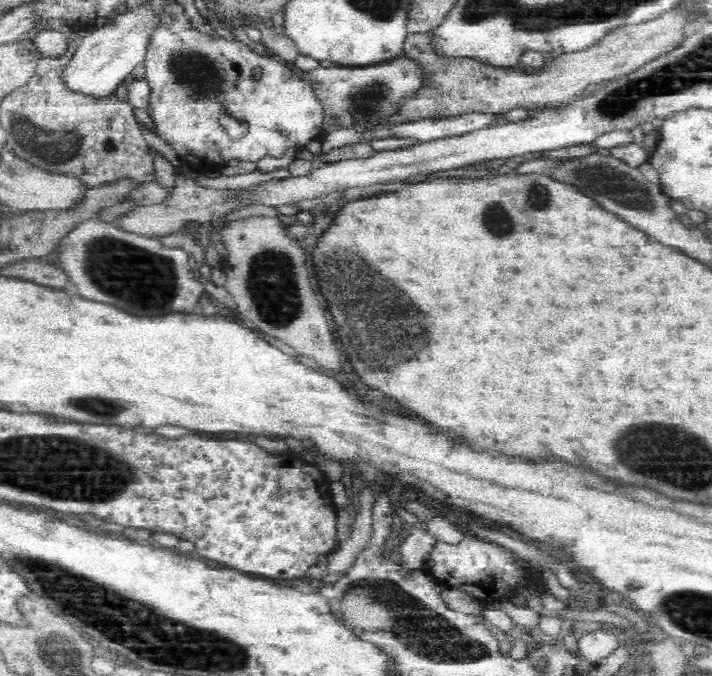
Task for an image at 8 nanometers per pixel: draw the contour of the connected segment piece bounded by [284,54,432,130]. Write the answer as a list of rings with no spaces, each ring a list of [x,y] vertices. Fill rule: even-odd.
[[[400,54],[399,56],[396,56],[394,58],[387,59],[386,61],[381,61],[380,63],[374,63],[374,66],[363,66],[363,67],[320,67],[316,70],[312,70],[312,72],[305,72],[301,68],[298,68],[295,64],[294,66],[288,66],[288,64],[284,64],[288,69],[290,69],[294,74],[296,74],[296,77],[299,80],[302,80],[302,83],[306,84],[307,86],[310,86],[310,89],[312,89],[312,93],[314,93],[314,97],[316,97],[316,101],[318,101],[318,105],[322,107],[322,120],[332,120],[336,126],[338,126],[339,129],[346,128],[346,130],[372,130],[374,126],[385,126],[388,127],[388,125],[392,122],[391,118],[398,114],[398,111],[408,102],[412,99],[415,99],[424,89],[427,89],[428,87],[431,87],[432,85],[432,75],[430,73],[426,73],[425,68],[419,63],[416,62],[414,59],[410,59],[407,56],[404,56]]]

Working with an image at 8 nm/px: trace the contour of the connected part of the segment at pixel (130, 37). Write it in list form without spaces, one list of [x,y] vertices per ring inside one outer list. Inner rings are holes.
[[[136,12],[118,15],[111,23],[102,22],[90,28],[88,36],[79,39],[79,44],[62,70],[63,86],[68,93],[78,93],[82,97],[98,101],[116,95],[116,90],[130,76],[132,70],[144,60],[148,34],[154,28],[151,14]]]

